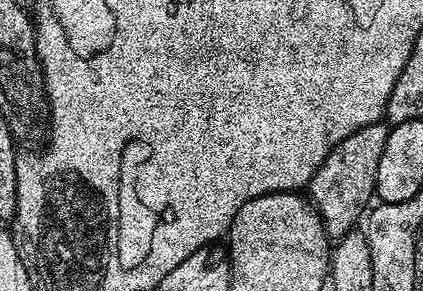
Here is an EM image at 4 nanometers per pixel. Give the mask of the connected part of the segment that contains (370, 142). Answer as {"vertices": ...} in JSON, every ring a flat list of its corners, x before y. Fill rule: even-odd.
{"vertices":[[385,122,355,130,355,134,343,138,343,142,339,142,335,150,327,154,323,166,315,170,311,182,307,185,307,199,313,205,313,209,321,215,325,232,330,238,340,238,354,231,366,211,365,203,369,199,371,201,374,199,379,174,379,157,383,155,383,146,387,142,389,130,390,125]]}

